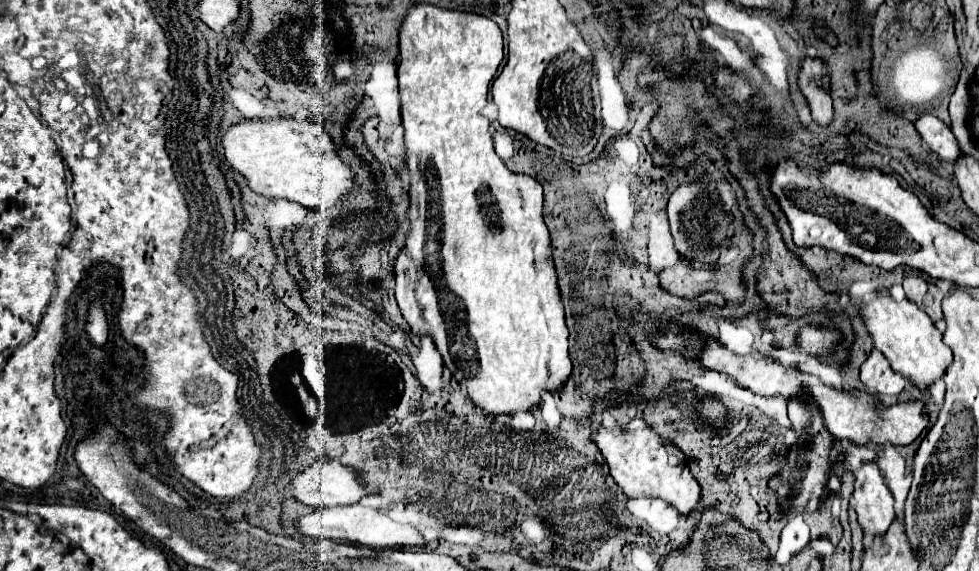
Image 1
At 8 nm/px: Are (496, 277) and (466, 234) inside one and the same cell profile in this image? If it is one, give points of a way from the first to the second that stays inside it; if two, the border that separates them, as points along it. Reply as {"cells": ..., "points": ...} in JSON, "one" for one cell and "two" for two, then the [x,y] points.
{"cells":"one","points":[[479,253]]}

